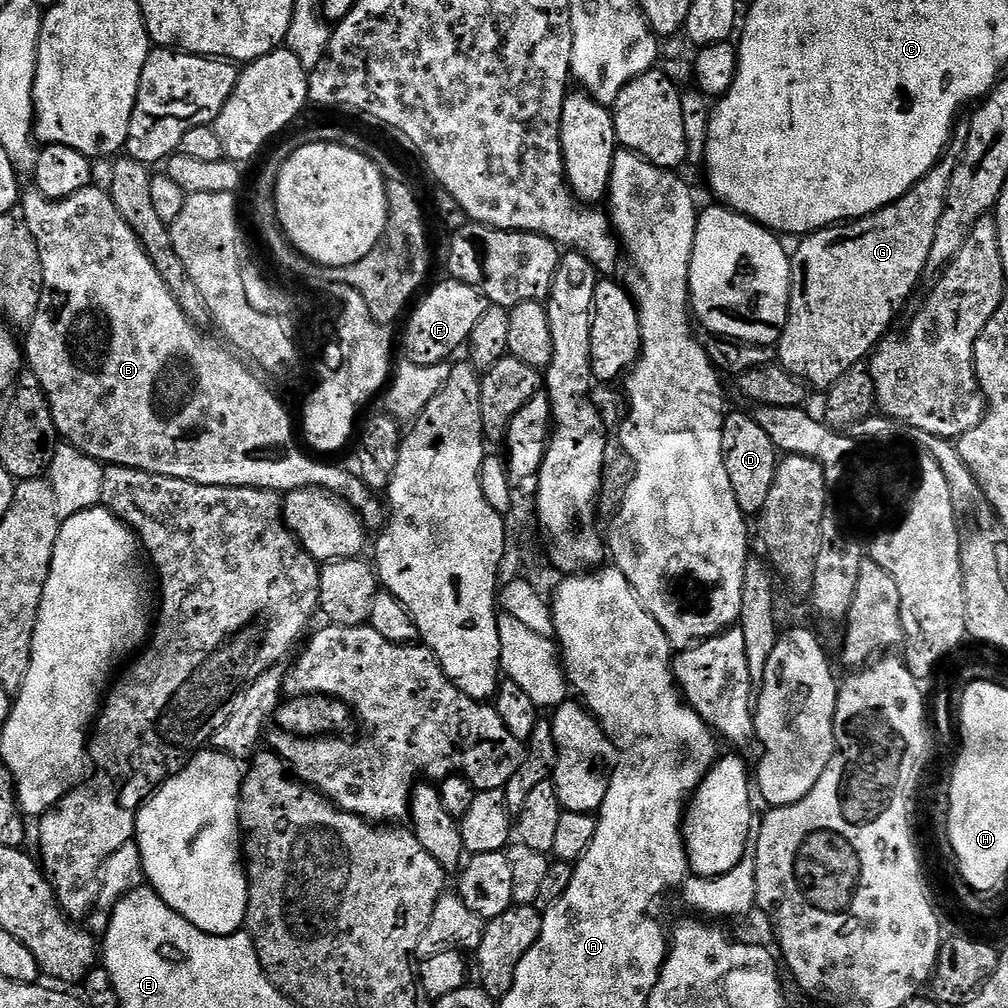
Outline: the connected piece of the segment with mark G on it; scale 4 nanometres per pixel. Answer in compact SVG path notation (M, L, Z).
M964 122L955 125L950 144L951 154L941 156L939 162L902 198L887 204L882 210L871 212L869 216L809 232L797 243L800 245L796 252L794 248L791 253L792 289L786 326L778 345L779 367L785 368L813 389L827 390L834 382L838 382L838 378L842 378L842 374L846 374L846 370L861 363L889 335L888 327L896 311L911 298L920 279L926 276L925 268L935 240L935 230L938 229L939 219L946 206L947 187L950 186L957 158L963 154L968 129L969 125Z

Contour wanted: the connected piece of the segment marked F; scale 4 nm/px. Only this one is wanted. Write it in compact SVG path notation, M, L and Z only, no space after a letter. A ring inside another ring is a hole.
M444 278L437 288L427 289L428 297L417 303L407 317L408 329L404 332L404 352L407 363L418 366L445 363L456 351L463 349L472 336L474 326L486 314L489 302L479 290L466 282ZM417 307L417 308L416 308ZM416 308L416 309L415 309Z

